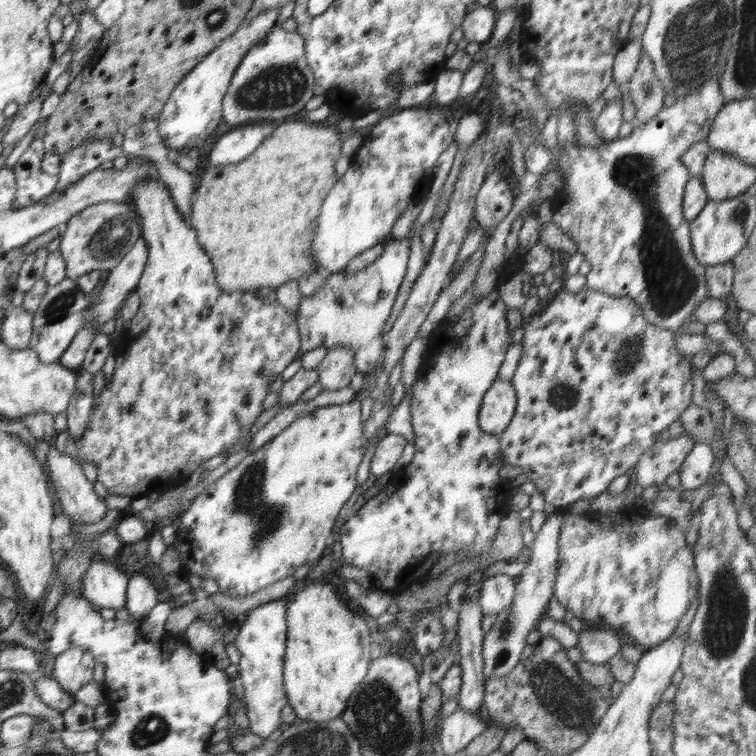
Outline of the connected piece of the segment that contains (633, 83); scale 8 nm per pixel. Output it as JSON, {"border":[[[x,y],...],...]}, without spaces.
{"border":[[[640,50],[638,67],[628,84],[629,96],[635,106],[634,126],[644,124],[654,118],[663,108],[664,96],[667,93],[656,77],[654,63]]]}

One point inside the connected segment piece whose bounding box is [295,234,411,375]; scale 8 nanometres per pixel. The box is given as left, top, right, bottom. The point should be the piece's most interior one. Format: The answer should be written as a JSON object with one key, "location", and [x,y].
{"location":[351,310]}

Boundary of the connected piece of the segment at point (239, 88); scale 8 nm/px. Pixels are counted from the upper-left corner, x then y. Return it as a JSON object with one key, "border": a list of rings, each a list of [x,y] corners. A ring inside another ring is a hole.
{"border":[[[276,26],[260,44],[244,55],[240,67],[236,69],[222,101],[223,120],[236,126],[250,120],[277,123],[296,118],[314,96],[314,87],[314,76],[306,62],[304,38]]]}

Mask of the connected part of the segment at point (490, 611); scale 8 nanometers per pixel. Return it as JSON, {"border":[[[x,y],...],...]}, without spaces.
{"border":[[[488,572],[480,589],[479,605],[484,615],[496,616],[512,606],[516,578],[500,572]]]}

